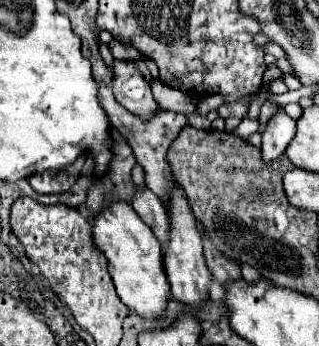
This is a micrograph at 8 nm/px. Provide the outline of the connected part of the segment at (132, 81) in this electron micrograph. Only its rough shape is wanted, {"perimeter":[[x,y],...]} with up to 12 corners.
{"perimeter":[[125,61],[113,65],[115,99],[141,119],[161,107],[149,81]]}

